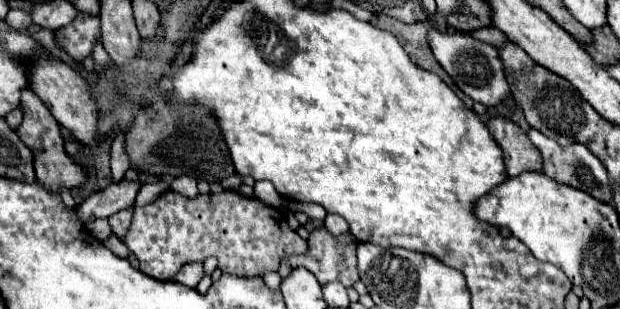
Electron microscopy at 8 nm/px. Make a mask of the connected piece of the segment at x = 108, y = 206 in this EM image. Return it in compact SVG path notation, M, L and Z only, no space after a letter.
M122 180L118 184L110 184L108 188L90 194L74 212L80 222L108 218L114 212L134 206L138 188L140 188L140 182L128 182L128 180Z

